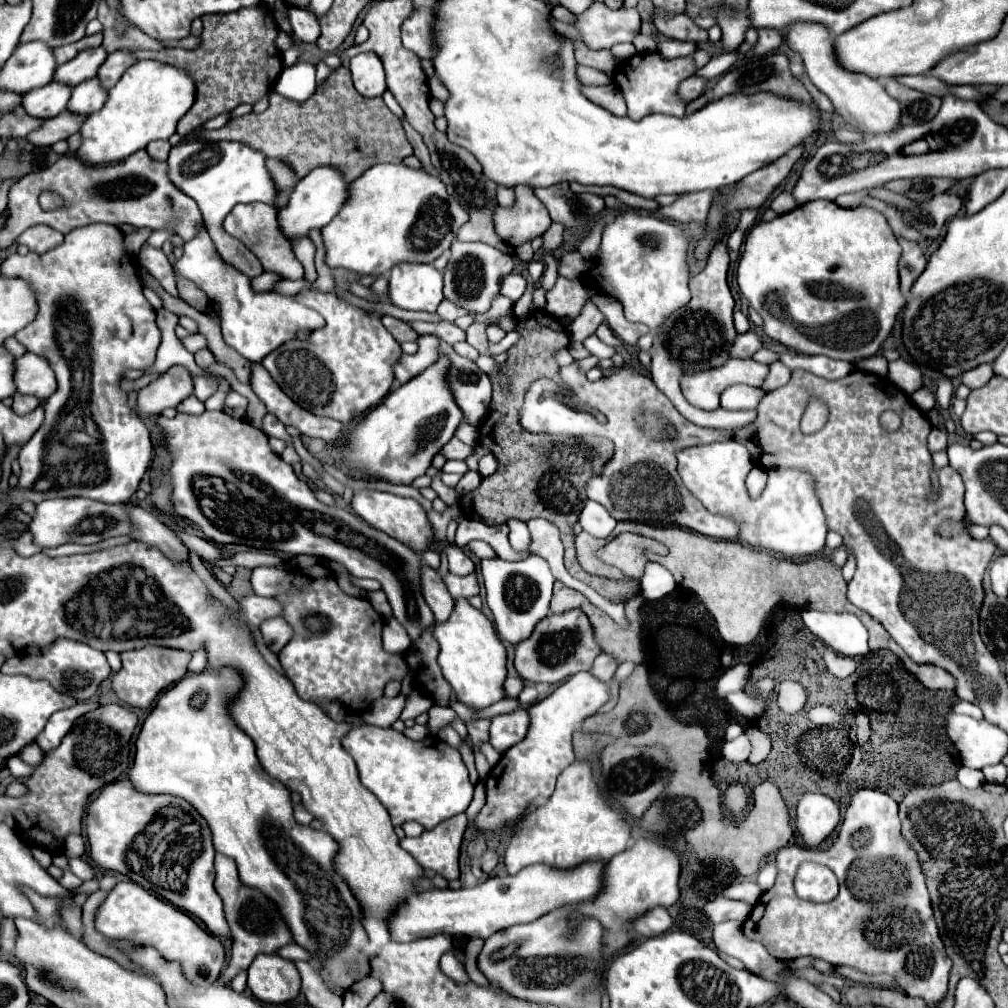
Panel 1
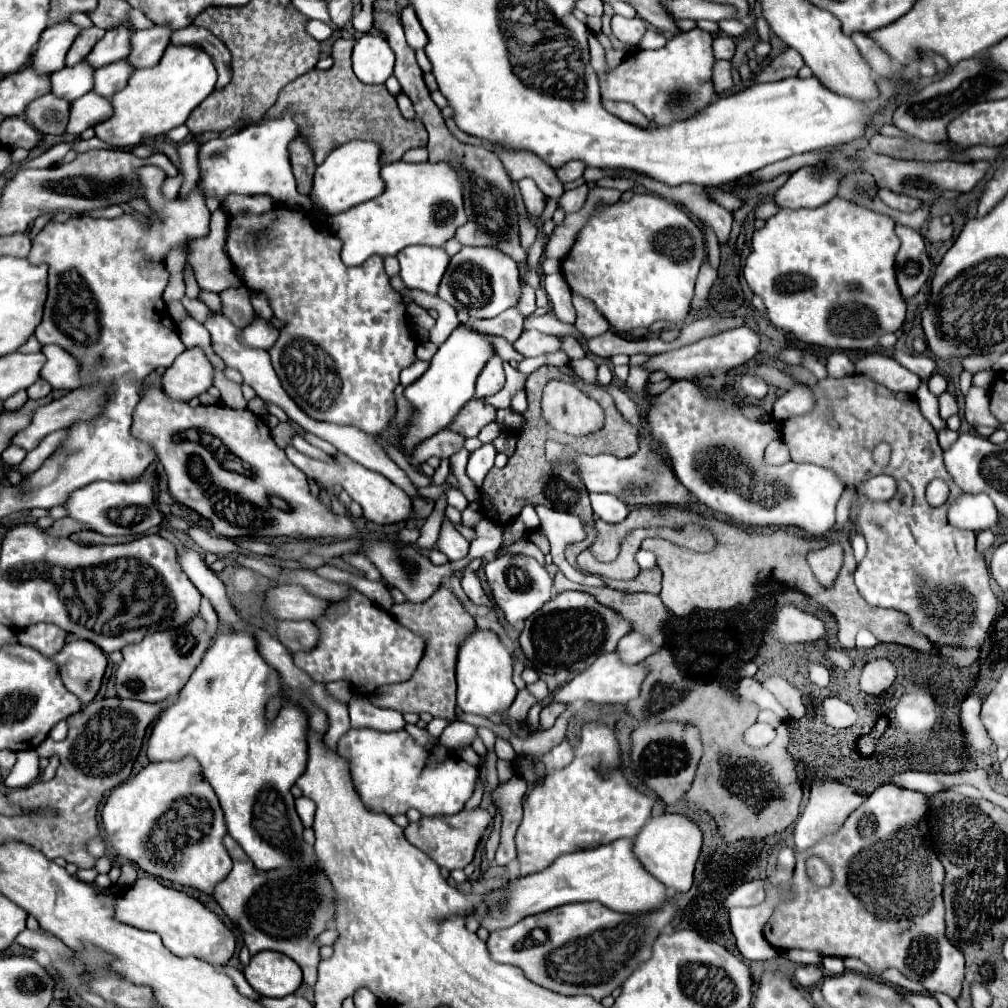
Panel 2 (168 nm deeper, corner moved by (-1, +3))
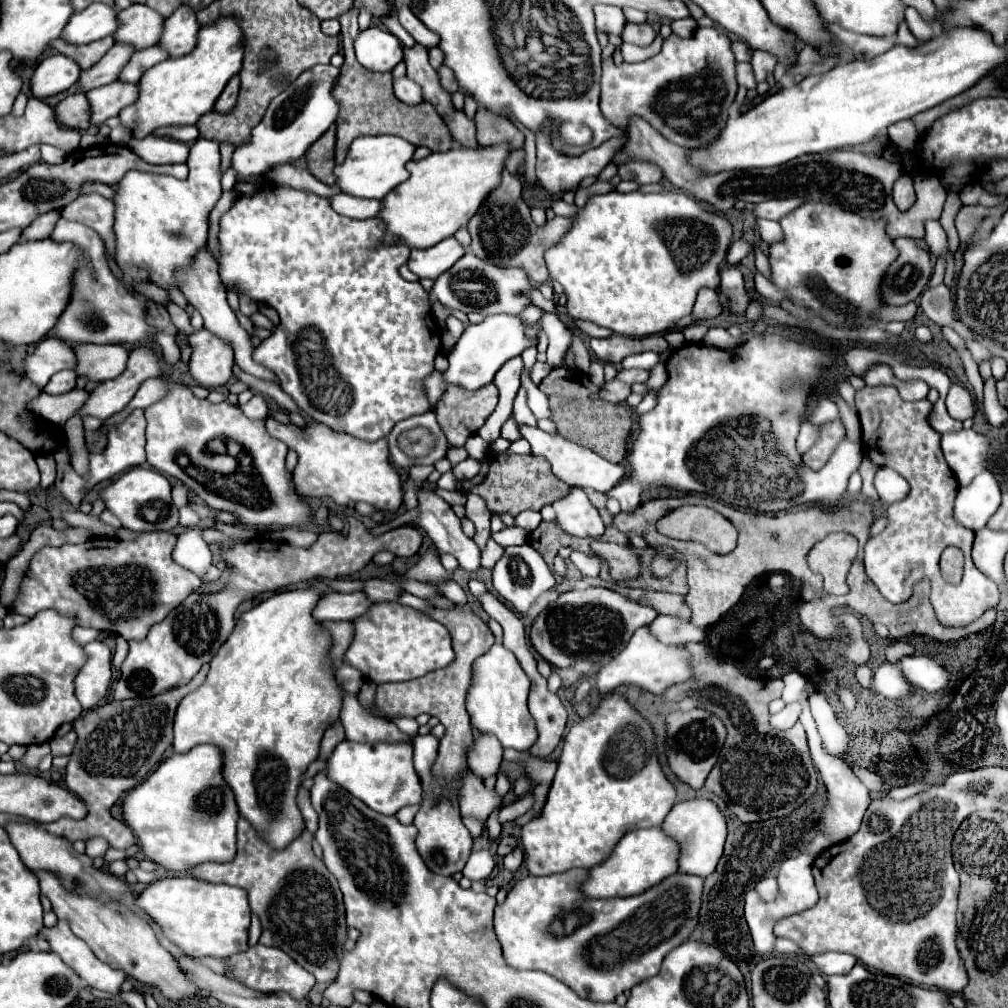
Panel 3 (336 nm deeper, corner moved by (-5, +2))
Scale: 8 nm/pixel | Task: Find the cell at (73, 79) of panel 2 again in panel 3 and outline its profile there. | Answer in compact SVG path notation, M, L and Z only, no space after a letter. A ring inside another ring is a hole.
M116 41L114 47L112 47L94 67L82 71L80 81L78 81L80 87L82 87L84 91L90 91L90 89L94 89L94 87L108 85L108 83L116 81L118 75L120 75L120 71L122 71L124 65L130 61L130 57L132 57L134 51L136 51L136 49L134 49L130 43L120 43L120 41Z

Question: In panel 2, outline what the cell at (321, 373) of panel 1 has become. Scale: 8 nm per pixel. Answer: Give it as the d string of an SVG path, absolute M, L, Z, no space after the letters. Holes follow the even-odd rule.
M274 208L274 210L270 210L270 212L262 214L262 216L248 214L248 216L230 218L230 224L228 224L228 238L226 238L226 254L228 254L228 258L234 262L236 268L242 270L244 284L250 290L266 292L266 296L270 298L270 306L274 310L274 316L286 322L286 326L280 330L280 338L268 350L268 354L272 358L272 366L274 366L274 370L276 370L276 374L278 374L284 390L288 392L288 396L308 416L312 416L314 420L324 420L324 422L334 422L334 424L350 424L350 426L358 426L366 434L380 434L388 426L388 422L392 420L392 416L396 414L394 388L398 384L400 370L406 368L406 366L410 366L416 360L416 356L414 356L416 342L414 342L414 338L412 338L412 334L408 330L408 324L406 324L406 310L404 310L406 306L402 304L402 298L396 294L396 290L390 286L388 276L384 272L384 264L382 264L384 260L382 258L370 258L366 264L350 268L350 266L342 264L342 260L340 260L340 248L342 248L342 242L338 242L332 232L318 230L302 214L290 214L290 210L282 210L282 208Z

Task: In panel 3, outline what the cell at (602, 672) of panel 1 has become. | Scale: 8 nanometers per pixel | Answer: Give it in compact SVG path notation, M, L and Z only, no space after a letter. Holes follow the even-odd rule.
M660 615L652 625L650 629L654 631L654 635L658 639L664 639L666 643L676 643L678 639L682 643L686 641L704 641L708 637L708 631L706 627L698 627L686 619L680 619L680 617L672 617L672 615Z

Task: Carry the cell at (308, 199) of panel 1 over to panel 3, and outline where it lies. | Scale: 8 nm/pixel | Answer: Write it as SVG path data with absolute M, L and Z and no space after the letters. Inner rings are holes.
M378 135L378 137L358 137L352 147L350 155L346 157L344 165L338 165L334 169L338 181L336 185L354 197L366 197L366 199L384 199L396 185L408 179L406 163L412 159L416 151L416 145L408 143L402 137L396 135Z

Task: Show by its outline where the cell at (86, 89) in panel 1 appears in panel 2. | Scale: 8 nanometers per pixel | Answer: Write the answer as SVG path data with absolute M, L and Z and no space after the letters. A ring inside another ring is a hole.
M124 60L102 66L102 68L94 70L94 88L92 88L92 92L102 96L102 98L112 98L118 90L122 90L126 86L130 74L132 74L132 68Z

